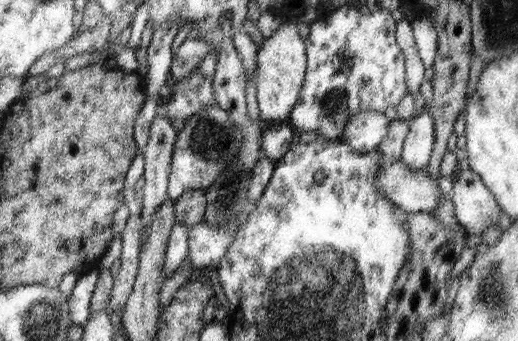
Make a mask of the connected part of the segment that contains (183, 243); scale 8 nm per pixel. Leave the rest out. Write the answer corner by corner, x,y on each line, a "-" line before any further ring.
176,221
176,225
172,227
171,234
168,240
168,245
166,246
166,265
164,265
164,280
162,280
162,284
166,279
171,277
173,273
178,271
178,267
180,268
180,263
184,263
184,259
187,259
188,253
190,253
190,231
187,224
180,223
180,221

